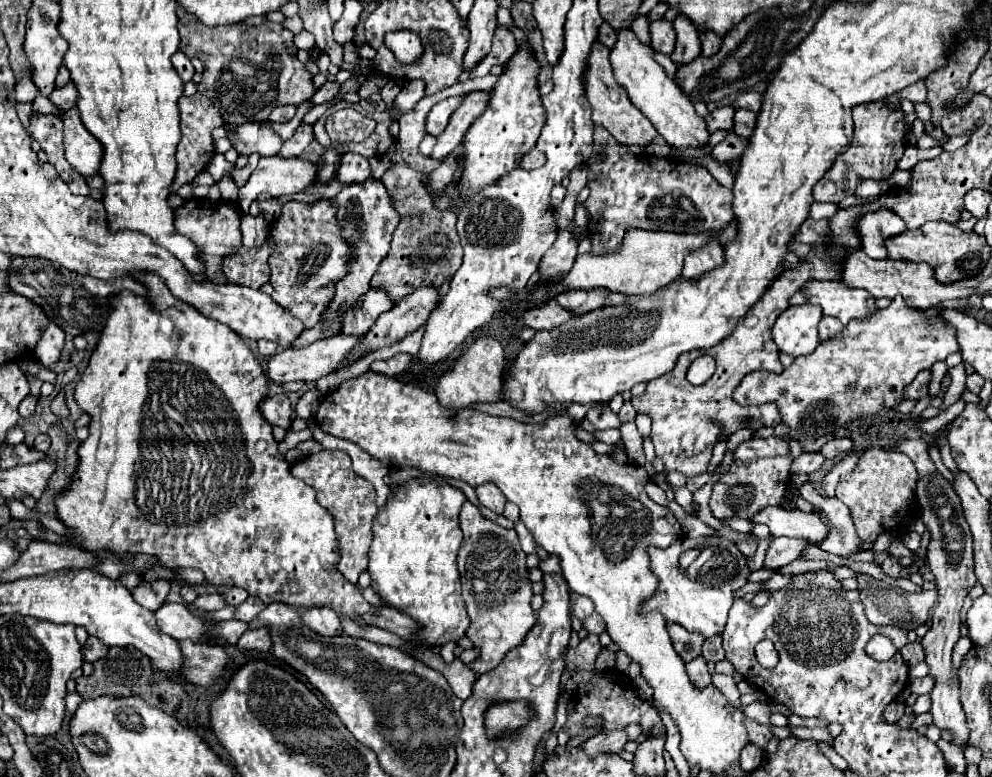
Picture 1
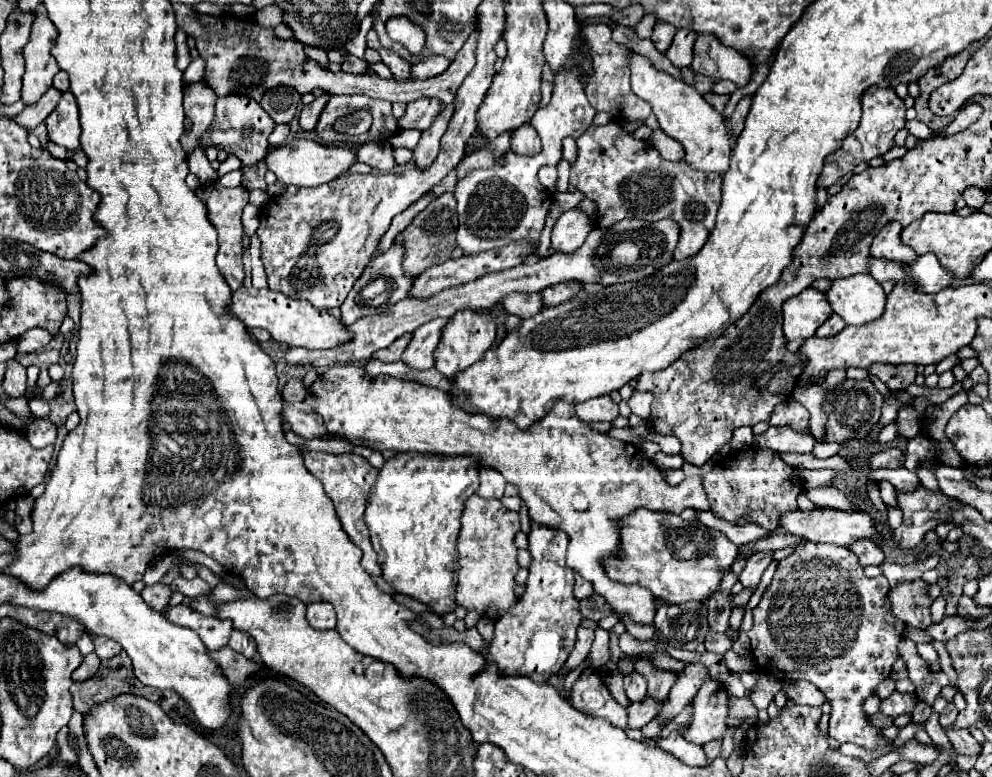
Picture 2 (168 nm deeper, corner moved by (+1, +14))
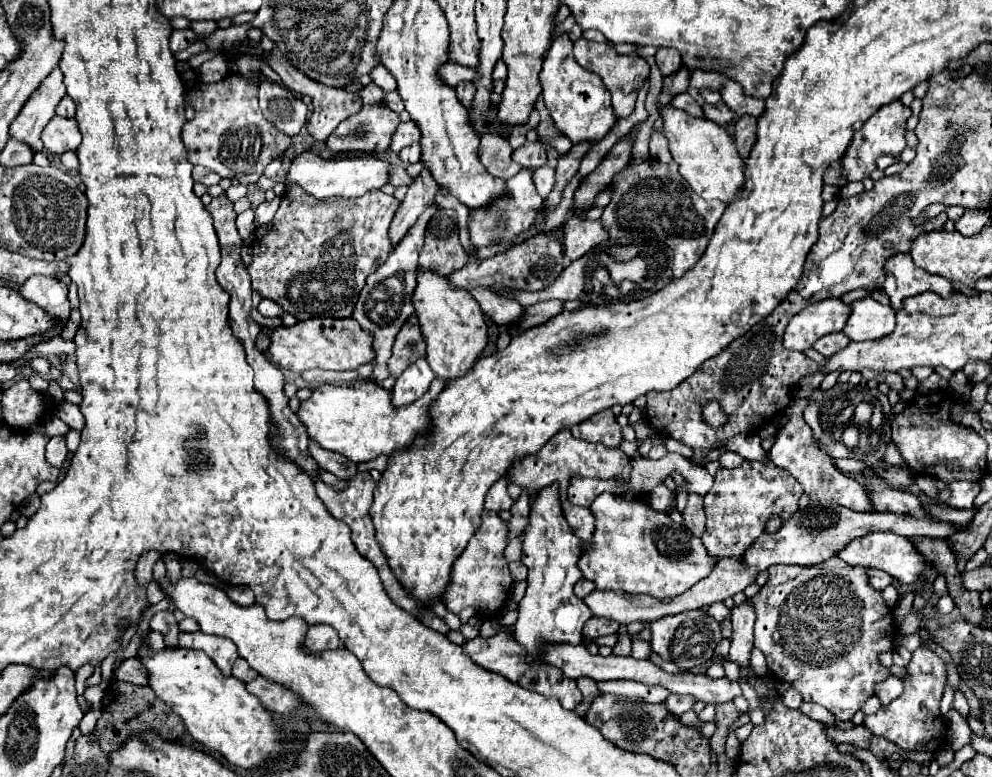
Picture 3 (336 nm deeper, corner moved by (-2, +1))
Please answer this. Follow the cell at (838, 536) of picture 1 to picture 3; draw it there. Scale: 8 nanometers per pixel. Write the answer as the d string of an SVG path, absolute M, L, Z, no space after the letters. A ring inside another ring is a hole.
M868 569L868 581L870 581L872 587L876 587L876 589L882 591L886 585L892 583L892 577L888 573L880 571L880 569Z

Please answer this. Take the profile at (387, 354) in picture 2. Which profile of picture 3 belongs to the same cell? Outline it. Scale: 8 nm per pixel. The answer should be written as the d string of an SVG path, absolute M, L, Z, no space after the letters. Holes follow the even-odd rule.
M412 315L404 323L404 327L400 329L400 333L396 335L392 357L388 359L388 373L394 375L394 377L398 377L410 363L414 363L416 359L420 359L424 353L426 353L424 335L420 331L416 315Z

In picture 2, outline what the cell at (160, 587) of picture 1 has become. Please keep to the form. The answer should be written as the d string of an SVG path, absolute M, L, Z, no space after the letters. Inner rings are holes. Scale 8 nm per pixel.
M153 584L153 586L145 586L145 590L141 592L145 604L157 612L163 612L165 606L169 604L171 598L171 588L165 584Z

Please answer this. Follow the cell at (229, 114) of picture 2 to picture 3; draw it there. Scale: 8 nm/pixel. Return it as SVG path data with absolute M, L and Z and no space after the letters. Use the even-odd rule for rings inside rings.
M224 77L218 83L192 83L186 89L186 105L194 105L196 115L184 125L182 137L192 165L204 165L220 177L238 179L244 185L256 183L264 167L290 147L290 137L270 125L258 107L258 89L244 77ZM198 93L202 97L198 99Z

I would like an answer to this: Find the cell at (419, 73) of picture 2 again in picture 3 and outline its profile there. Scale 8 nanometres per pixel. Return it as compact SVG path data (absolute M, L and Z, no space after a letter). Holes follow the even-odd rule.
M444 63L440 69L438 69L438 77L450 85L450 87L456 87L460 81L472 81L476 77L476 71L470 69L470 67L462 67L458 63Z

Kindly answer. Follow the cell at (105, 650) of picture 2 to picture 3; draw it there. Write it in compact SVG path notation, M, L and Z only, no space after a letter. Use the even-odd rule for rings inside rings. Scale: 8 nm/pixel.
M124 659L116 669L114 677L120 681L130 681L136 685L146 685L146 671L138 659Z

